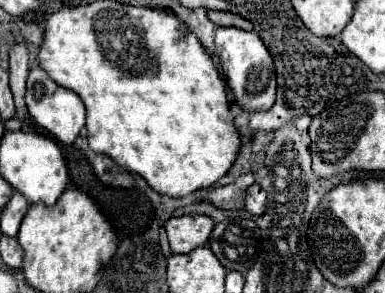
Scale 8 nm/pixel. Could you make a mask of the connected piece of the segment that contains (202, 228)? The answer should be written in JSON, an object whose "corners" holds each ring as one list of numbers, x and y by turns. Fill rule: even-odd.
{"corners":[[202,214,174,216,166,222,168,242,174,254,188,254,190,250,204,246,214,228,212,218]]}

